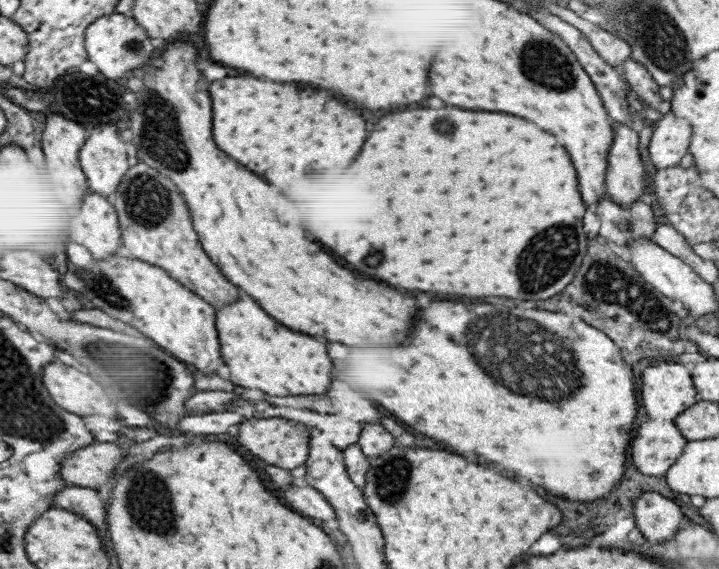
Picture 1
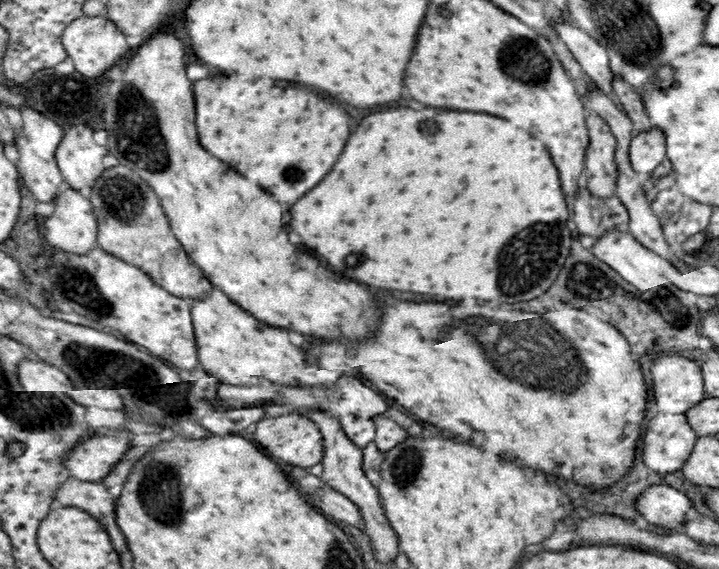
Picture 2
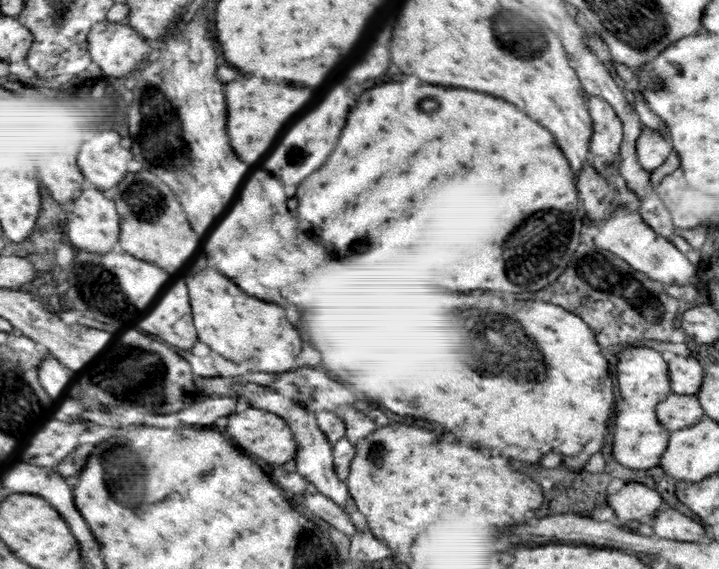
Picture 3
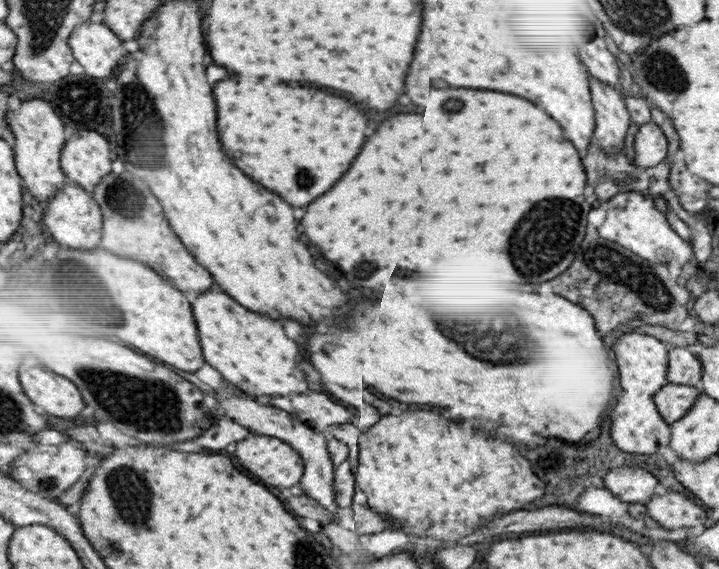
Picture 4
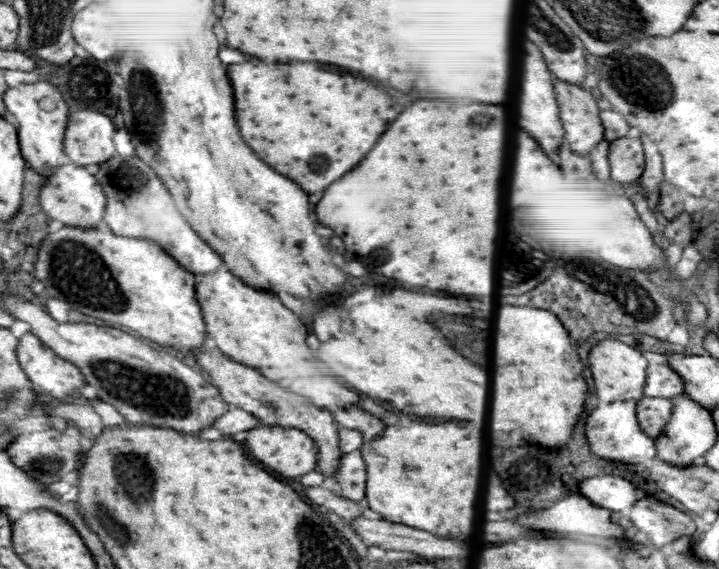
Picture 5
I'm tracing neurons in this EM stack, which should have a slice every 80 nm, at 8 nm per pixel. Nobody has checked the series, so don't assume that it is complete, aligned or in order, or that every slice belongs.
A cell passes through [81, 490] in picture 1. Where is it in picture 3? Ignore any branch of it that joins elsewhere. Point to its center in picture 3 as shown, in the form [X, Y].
[19, 477]

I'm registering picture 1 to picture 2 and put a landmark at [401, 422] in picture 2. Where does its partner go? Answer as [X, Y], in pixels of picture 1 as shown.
[384, 425]

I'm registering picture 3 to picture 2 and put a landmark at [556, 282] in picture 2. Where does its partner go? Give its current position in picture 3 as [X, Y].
[566, 273]

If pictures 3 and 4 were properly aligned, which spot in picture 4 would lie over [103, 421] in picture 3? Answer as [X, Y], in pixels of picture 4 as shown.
[115, 448]

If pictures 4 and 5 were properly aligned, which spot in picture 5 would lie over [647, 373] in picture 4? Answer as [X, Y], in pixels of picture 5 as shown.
[633, 387]

